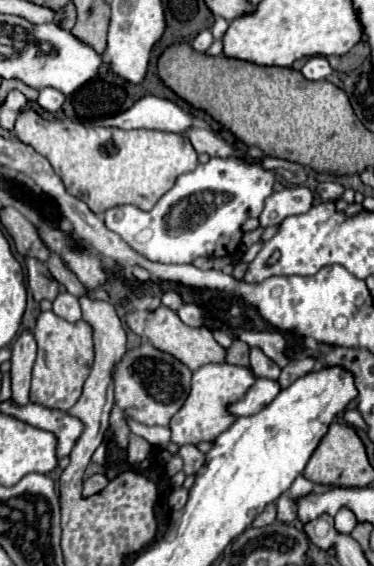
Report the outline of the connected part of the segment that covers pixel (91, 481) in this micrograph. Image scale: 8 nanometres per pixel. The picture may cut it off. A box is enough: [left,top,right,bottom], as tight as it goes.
[84,474,108,496]

